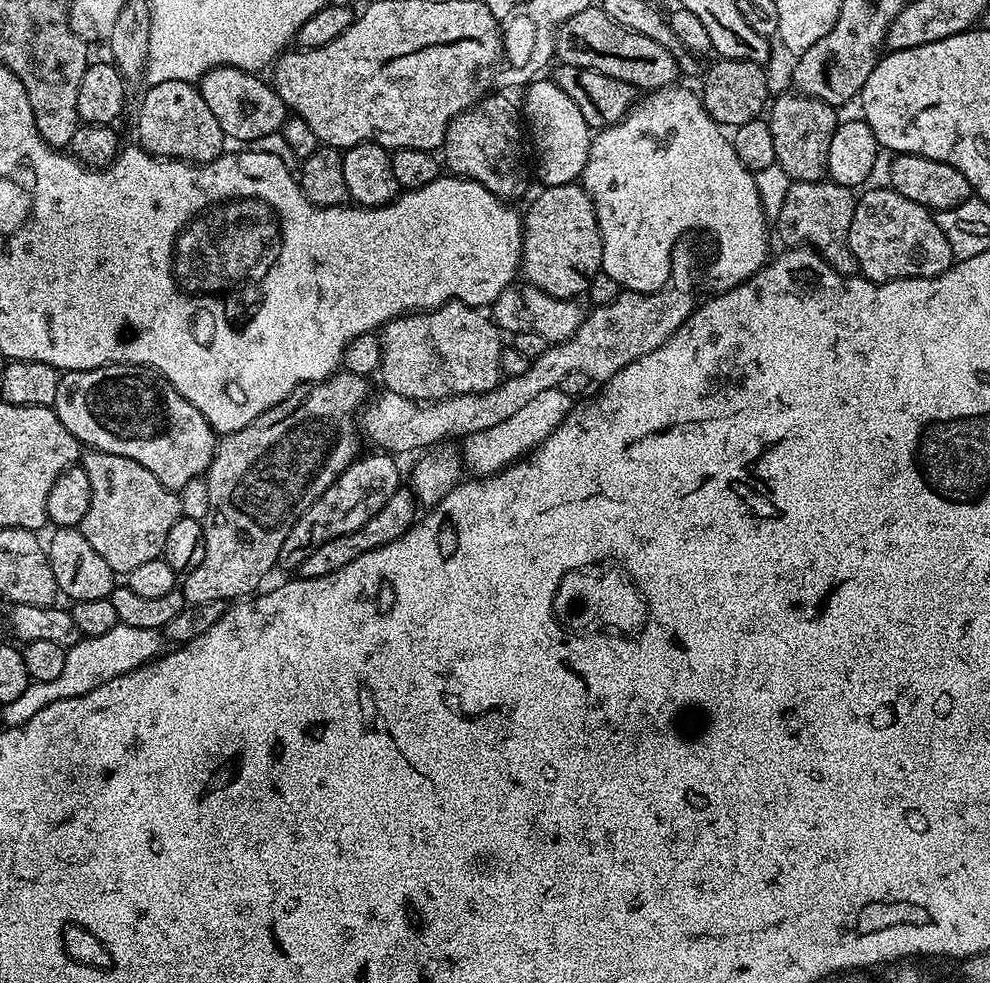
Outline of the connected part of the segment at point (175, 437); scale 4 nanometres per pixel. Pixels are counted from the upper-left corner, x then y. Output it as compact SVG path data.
M107 364L81 372L64 372L58 382L54 407L62 426L66 426L66 430L70 430L72 437L81 445L110 454L122 454L122 458L134 458L134 462L146 466L146 470L150 470L162 486L173 490L181 490L199 476L201 479L216 453L218 434L210 422L159 372L138 364Z

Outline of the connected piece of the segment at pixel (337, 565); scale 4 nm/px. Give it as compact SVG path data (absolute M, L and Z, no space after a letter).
M411 487L397 488L394 494L390 494L386 506L382 506L382 510L378 510L378 514L374 514L374 518L370 518L370 522L366 522L366 526L358 526L358 530L350 530L350 534L330 538L330 542L318 546L318 550L314 550L314 554L310 554L310 558L306 558L306 562L302 562L302 566L298 570L299 579L326 578L326 574L334 574L338 570L342 570L342 566L350 566L350 562L354 562L354 558L362 558L362 554L370 554L370 550L378 550L378 546L386 546L390 542L402 538L402 534L411 530L412 525L418 519L416 508L418 509L418 501L416 493L412 491Z

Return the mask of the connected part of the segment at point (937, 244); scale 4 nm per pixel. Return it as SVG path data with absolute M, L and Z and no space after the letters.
M891 186L883 187L859 193L854 222L850 222L850 250L854 250L854 258L858 258L859 275L865 280L873 280L875 284L906 278L941 276L945 270L952 267L954 257L950 250L950 242L946 242L946 234L942 234L935 215L929 209L918 206L918 202L902 198L902 194L898 194Z

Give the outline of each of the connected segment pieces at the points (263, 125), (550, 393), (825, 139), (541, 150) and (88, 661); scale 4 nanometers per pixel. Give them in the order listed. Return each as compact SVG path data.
M225 64L220 68L210 69L200 77L198 87L202 98L206 98L206 106L210 106L214 118L218 118L218 126L222 126L229 141L251 142L283 129L284 121L290 115L290 109L284 99L276 93L275 87L267 79L266 81L260 79L264 78Z
M560 387L542 390L537 397L522 406L511 418L492 426L487 430L476 431L463 437L460 445L463 467L477 477L489 476L523 459L541 444L556 429L574 403L573 397L562 393Z
M791 95L780 96L777 100L775 97L766 116L770 134L774 134L776 163L786 170L792 182L823 180L828 176L827 158L830 140L834 137L838 125L837 109L831 104L809 96Z
M537 78L523 89L522 119L534 149L534 172L544 186L575 184L584 175L594 135L570 94L551 78Z
M119 623L106 634L85 636L77 644L66 651L66 667L58 678L51 682L33 680L14 698L14 702L3 705L5 725L25 724L38 714L50 702L58 702L66 698L74 698L82 694L90 694L90 690L98 690L102 682L110 682L110 678L118 678L122 674L130 674L130 670L138 670L144 664L157 659L161 655L162 636L157 630L138 630L138 626L126 626Z

